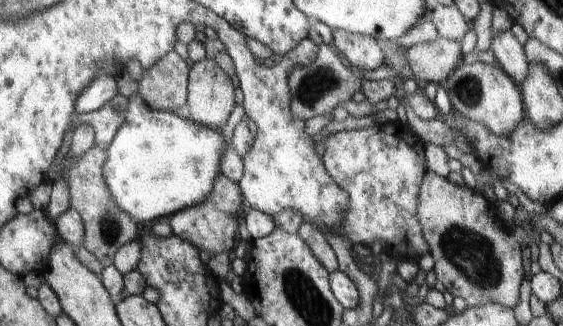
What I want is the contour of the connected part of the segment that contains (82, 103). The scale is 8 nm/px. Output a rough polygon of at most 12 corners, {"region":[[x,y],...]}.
{"region":[[98,74],[76,98],[76,114],[100,110],[118,96],[115,76]]}

